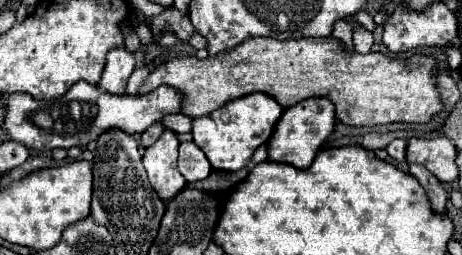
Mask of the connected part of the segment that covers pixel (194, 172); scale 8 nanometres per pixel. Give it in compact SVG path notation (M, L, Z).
M183 142L179 146L179 170L187 182L197 182L209 176L211 164L195 142Z

